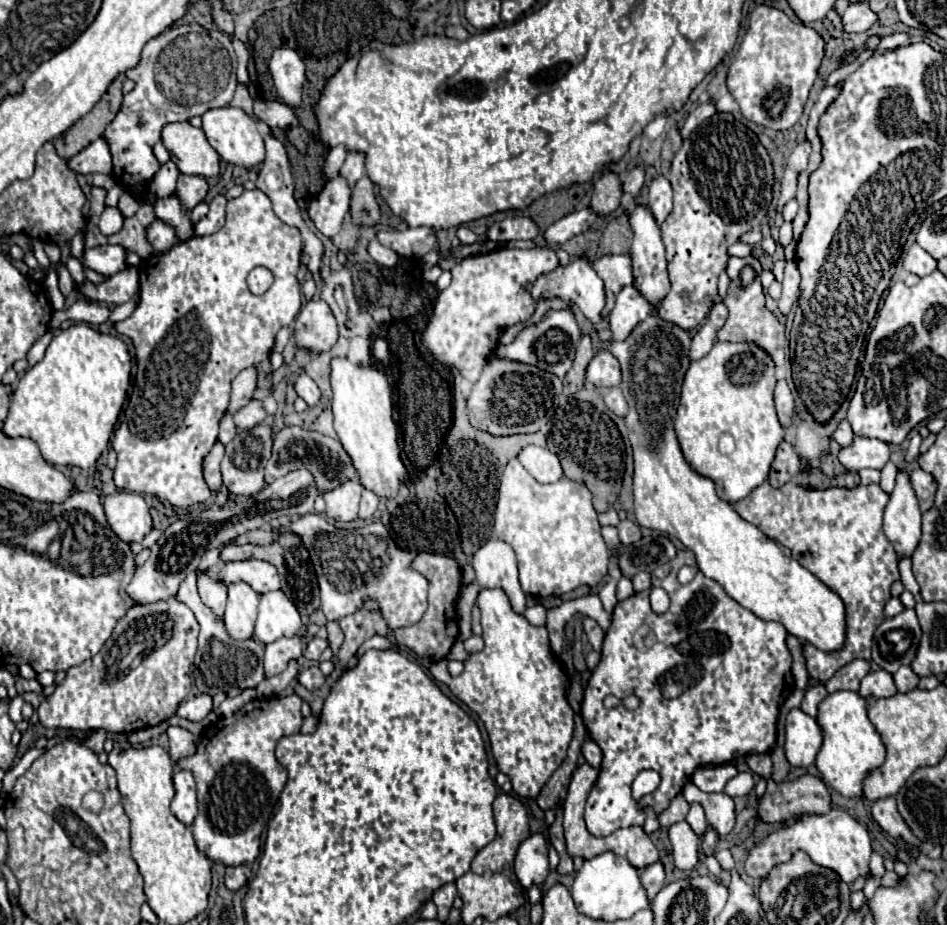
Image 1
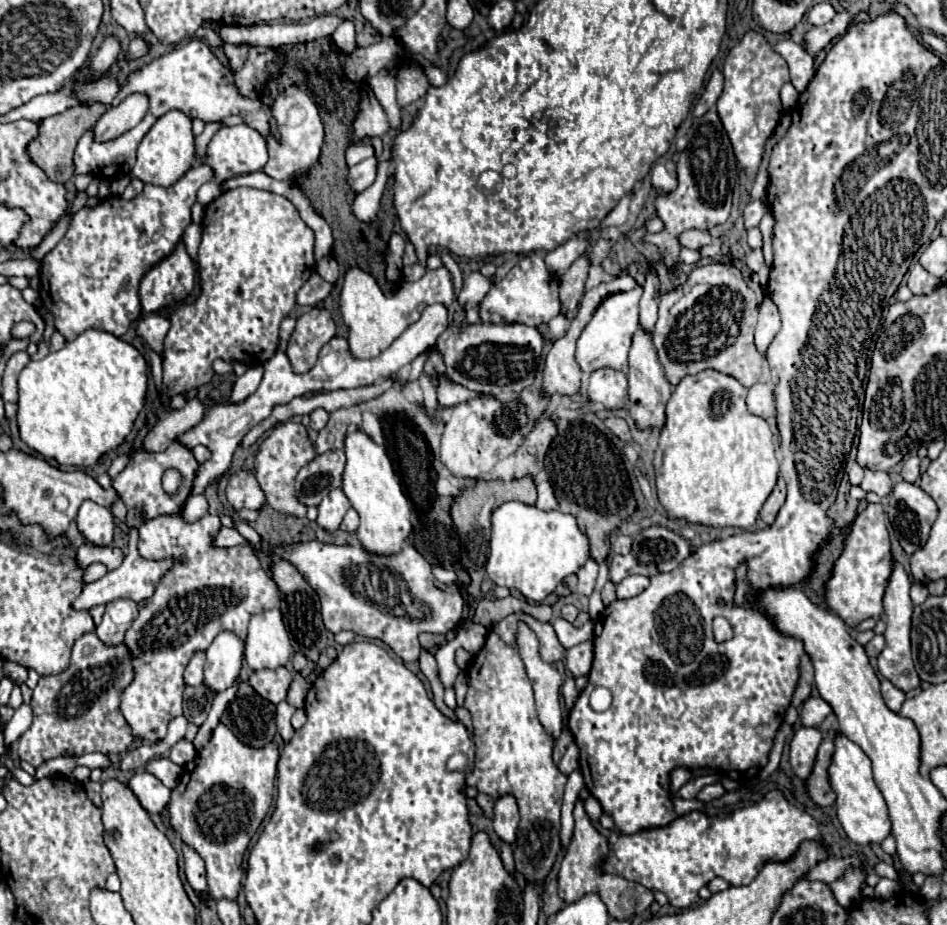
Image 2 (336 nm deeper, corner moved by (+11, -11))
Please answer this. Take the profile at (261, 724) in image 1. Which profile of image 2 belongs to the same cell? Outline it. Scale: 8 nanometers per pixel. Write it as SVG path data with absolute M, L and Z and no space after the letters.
M219 723L211 741L197 753L189 781L183 781L181 793L171 797L171 827L205 861L209 895L215 901L223 897L237 899L243 879L243 855L273 801L277 759L279 745L275 741L253 749L241 743L227 725Z

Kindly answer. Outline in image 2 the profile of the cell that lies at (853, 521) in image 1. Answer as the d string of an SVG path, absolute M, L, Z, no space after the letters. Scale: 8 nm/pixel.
M869 503L845 533L843 551L833 565L833 575L825 583L825 603L837 613L849 629L855 629L867 617L883 613L883 593L891 575L891 543L885 527L885 513L881 505Z

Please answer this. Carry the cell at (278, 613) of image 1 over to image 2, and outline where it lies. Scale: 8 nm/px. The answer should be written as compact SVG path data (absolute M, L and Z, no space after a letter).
M279 609L257 613L249 621L245 639L245 659L251 669L275 669L294 654Z

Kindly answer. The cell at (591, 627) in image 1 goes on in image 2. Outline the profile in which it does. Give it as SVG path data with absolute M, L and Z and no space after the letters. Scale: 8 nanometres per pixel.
M585 641L585 643L579 643L567 651L565 665L575 677L581 677L581 675L589 673L591 659L593 659L593 643Z

